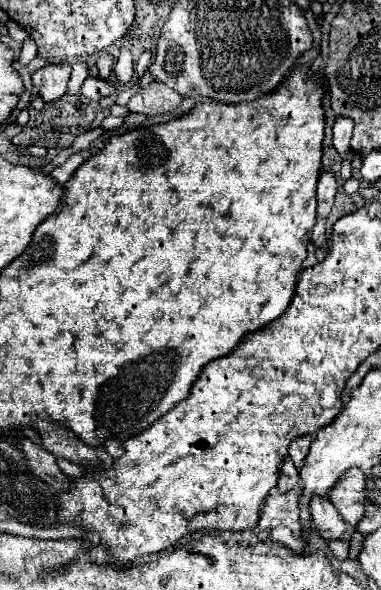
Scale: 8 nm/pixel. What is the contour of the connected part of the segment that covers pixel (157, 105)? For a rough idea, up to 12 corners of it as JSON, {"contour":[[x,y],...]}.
{"contour":[[150,82],[130,98],[130,112],[162,116],[182,104],[182,96]]}

